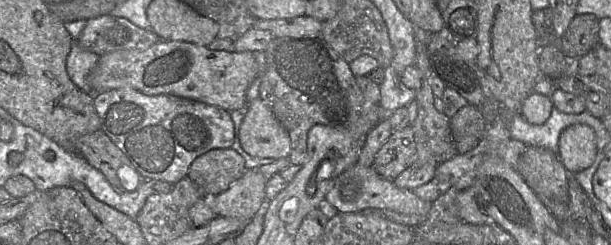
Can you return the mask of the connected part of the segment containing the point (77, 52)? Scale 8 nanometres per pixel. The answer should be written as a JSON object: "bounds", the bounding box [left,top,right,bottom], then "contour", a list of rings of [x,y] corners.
{"bounds":[66,39,99,94],"contour":[[[75,39],[67,57],[66,70],[73,83],[89,94],[94,91],[88,82],[88,75],[97,64],[99,55],[82,48]]]}

